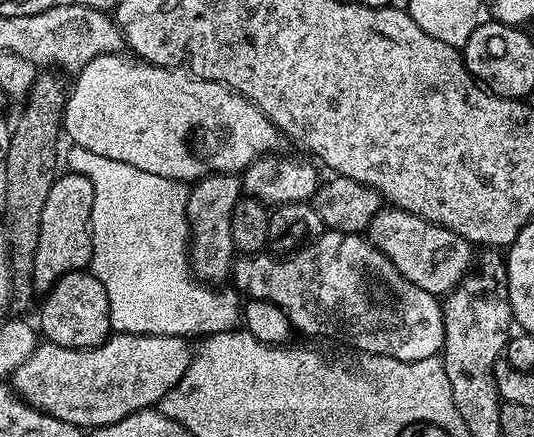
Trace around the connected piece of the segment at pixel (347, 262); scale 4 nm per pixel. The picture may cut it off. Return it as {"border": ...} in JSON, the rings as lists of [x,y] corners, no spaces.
{"border":[[[326,231],[318,240],[309,241],[287,255],[261,251],[237,256],[230,281],[241,289],[239,292],[245,298],[269,301],[278,306],[297,334],[329,337],[364,355],[373,353],[399,361],[417,361],[437,356],[444,347],[444,311],[437,294],[422,291],[422,287],[410,283],[410,279],[406,279],[406,275],[402,275],[402,271],[398,271],[398,267],[390,263],[390,259],[382,255],[382,251],[378,251],[378,247],[374,247],[367,236],[359,233]]]}

